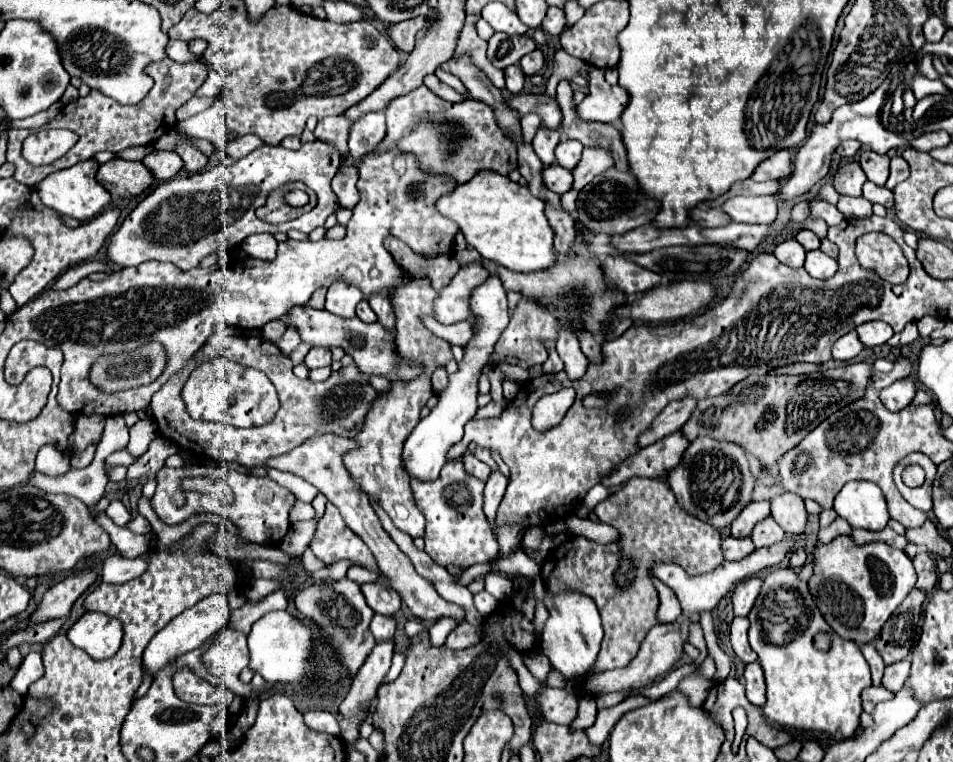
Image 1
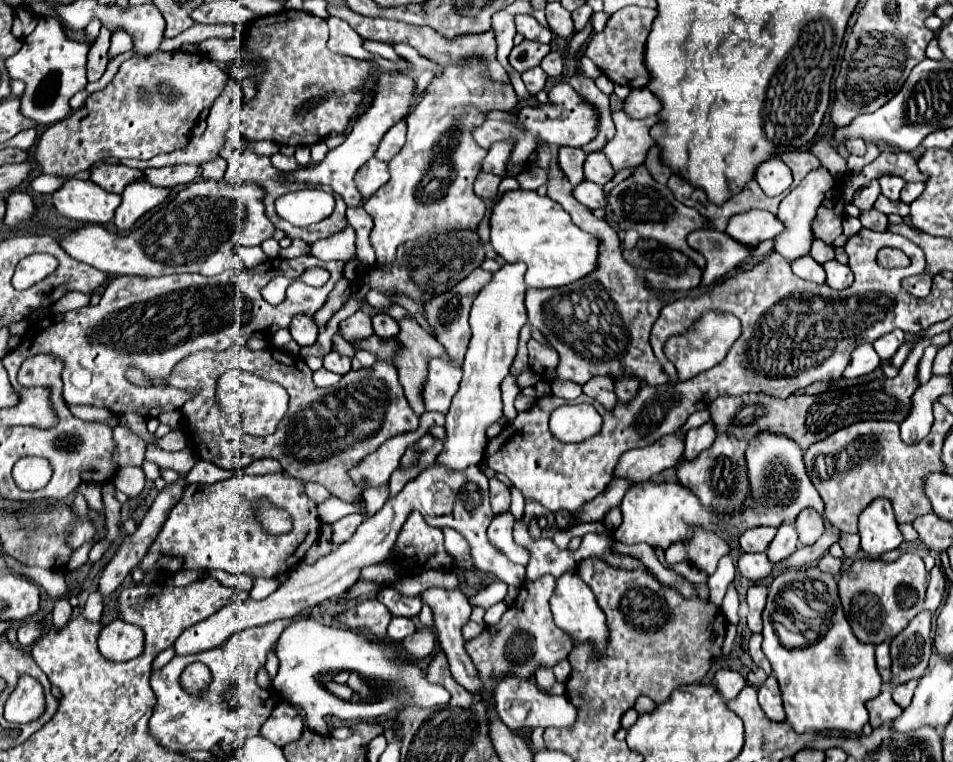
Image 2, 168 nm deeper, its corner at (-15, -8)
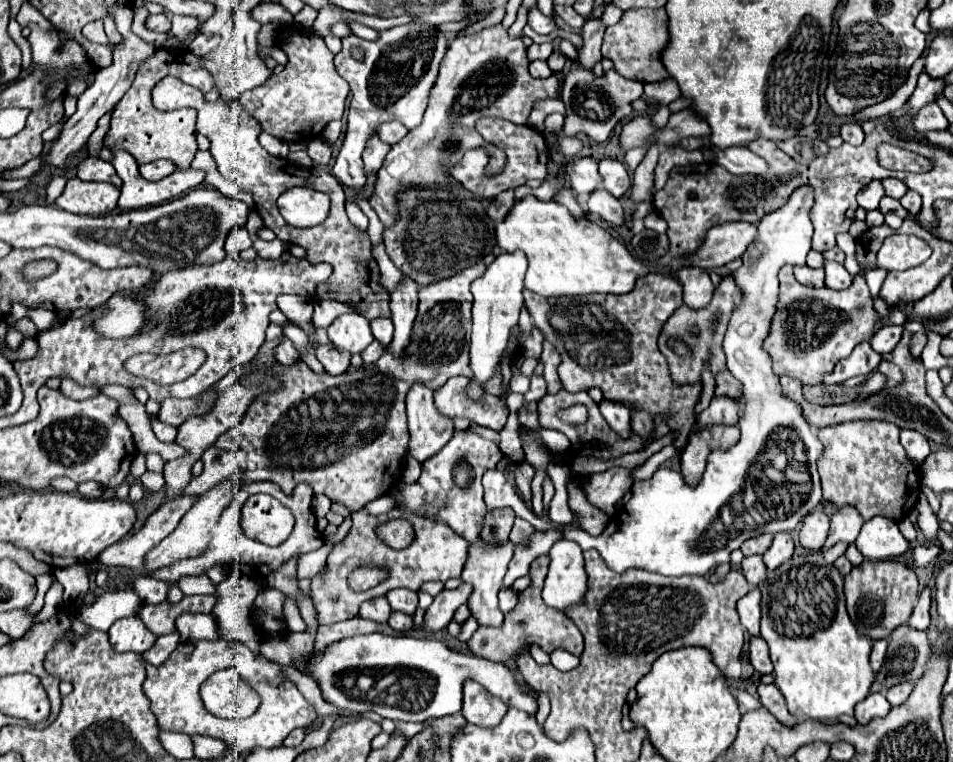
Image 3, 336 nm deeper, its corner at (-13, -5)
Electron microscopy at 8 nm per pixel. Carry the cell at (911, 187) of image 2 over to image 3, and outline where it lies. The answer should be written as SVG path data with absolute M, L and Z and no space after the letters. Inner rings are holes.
M907 191L905 197L901 197L901 205L909 211L911 217L915 217L915 215L921 211L921 197L919 197L919 193Z

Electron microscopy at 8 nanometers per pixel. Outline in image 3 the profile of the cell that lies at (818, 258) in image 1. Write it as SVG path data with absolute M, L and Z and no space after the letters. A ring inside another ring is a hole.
M825 261L825 287L829 289L847 289L853 283L853 277L849 275L849 271L835 261Z

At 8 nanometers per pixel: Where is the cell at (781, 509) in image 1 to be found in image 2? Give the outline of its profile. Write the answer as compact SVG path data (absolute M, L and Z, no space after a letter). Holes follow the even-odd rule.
M805 508L797 518L795 518L795 530L799 534L801 544L813 544L817 538L823 534L823 518L813 510Z

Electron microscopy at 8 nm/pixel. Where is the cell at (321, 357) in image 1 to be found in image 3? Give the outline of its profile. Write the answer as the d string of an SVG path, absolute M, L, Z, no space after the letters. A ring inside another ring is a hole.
M321 345L315 349L315 353L317 353L317 359L321 361L321 365L325 367L325 371L331 375L341 375L349 367L351 355L341 349L335 349L333 345Z

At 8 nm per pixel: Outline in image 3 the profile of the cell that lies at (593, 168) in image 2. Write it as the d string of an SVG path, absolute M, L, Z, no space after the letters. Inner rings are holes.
M601 159L599 161L599 173L603 177L603 189L609 191L613 197L621 197L629 191L631 179L623 163L613 159Z

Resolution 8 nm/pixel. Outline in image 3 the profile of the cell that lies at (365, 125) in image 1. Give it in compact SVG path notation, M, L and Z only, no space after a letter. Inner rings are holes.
M389 121L389 123L381 123L381 125L379 125L377 135L379 135L385 143L393 145L393 143L401 141L401 139L407 135L407 129L405 129L405 125L401 125L399 121Z

